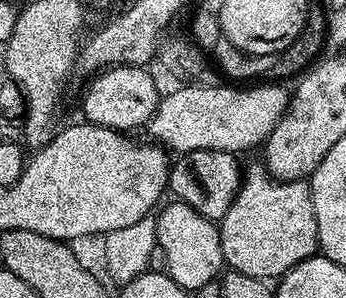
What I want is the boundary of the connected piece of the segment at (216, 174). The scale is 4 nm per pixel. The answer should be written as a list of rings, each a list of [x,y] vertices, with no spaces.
[[[199,149],[184,152],[172,160],[169,168],[168,190],[173,191],[172,198],[179,203],[191,205],[195,213],[203,217],[219,221],[231,209],[231,201],[235,201],[237,190],[241,188],[243,178],[242,164],[237,164],[238,156],[232,151],[216,151],[215,149]]]

